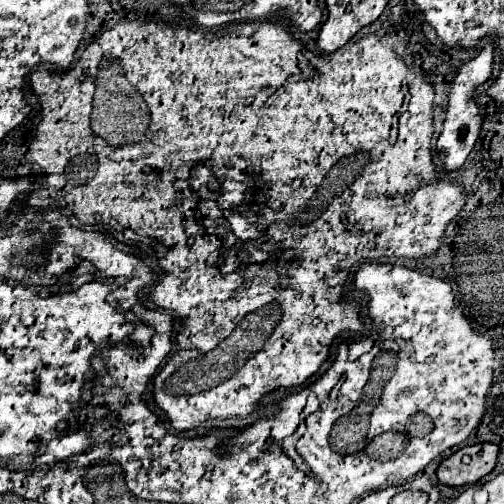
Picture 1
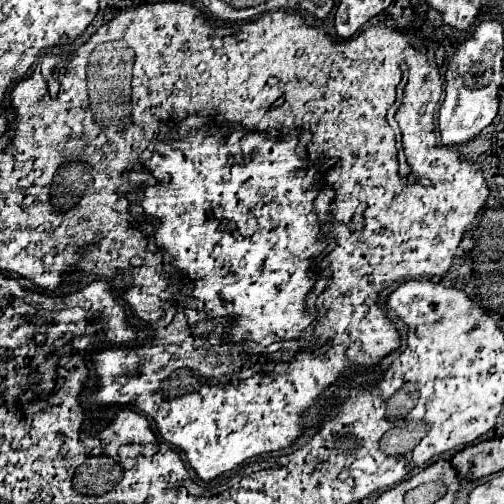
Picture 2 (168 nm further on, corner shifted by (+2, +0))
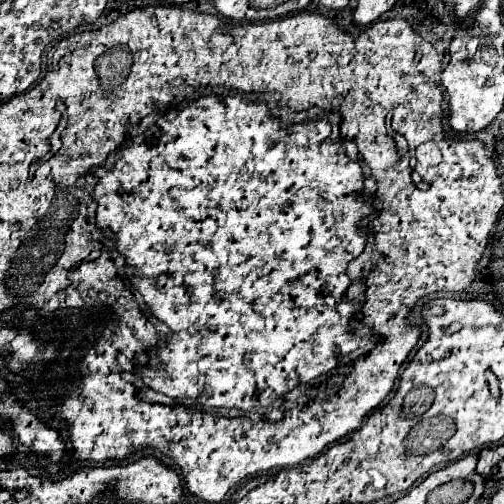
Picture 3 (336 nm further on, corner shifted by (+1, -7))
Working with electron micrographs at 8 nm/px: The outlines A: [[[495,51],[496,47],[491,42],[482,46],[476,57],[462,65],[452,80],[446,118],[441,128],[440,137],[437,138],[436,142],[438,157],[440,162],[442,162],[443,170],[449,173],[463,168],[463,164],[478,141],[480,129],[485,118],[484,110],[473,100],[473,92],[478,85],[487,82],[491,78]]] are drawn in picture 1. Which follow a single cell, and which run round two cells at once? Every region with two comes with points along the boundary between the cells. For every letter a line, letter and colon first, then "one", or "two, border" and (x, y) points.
A: one

